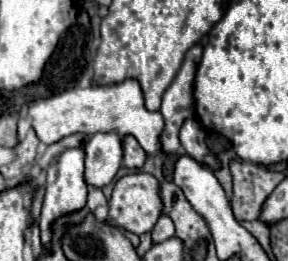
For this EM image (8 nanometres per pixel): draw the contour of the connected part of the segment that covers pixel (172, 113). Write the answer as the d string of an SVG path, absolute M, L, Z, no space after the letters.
M194 44L186 56L184 62L170 84L170 92L164 92L162 98L162 116L166 122L166 128L162 132L162 150L164 152L178 152L180 150L180 140L178 140L178 130L182 122L190 116L194 116L194 98L192 98L192 82L196 74L196 66L202 58L202 44Z

